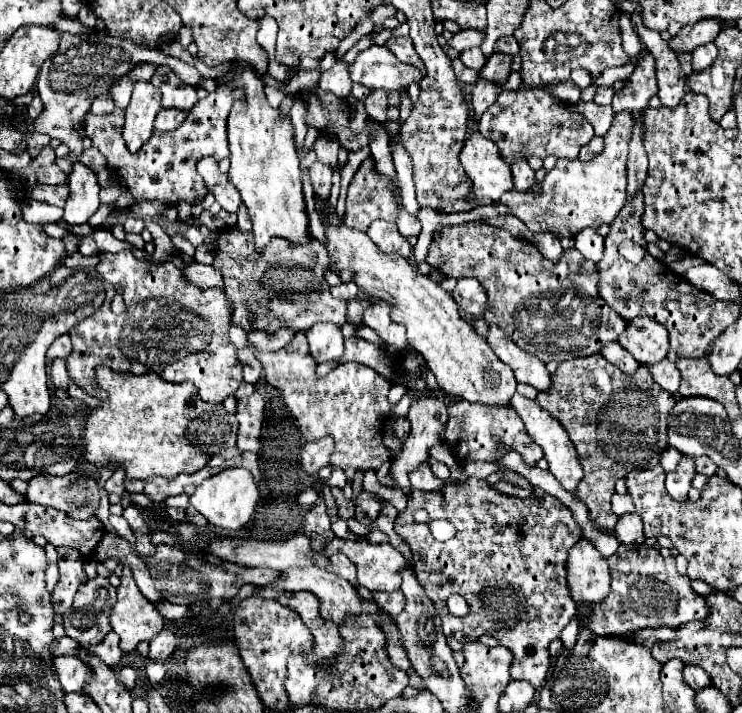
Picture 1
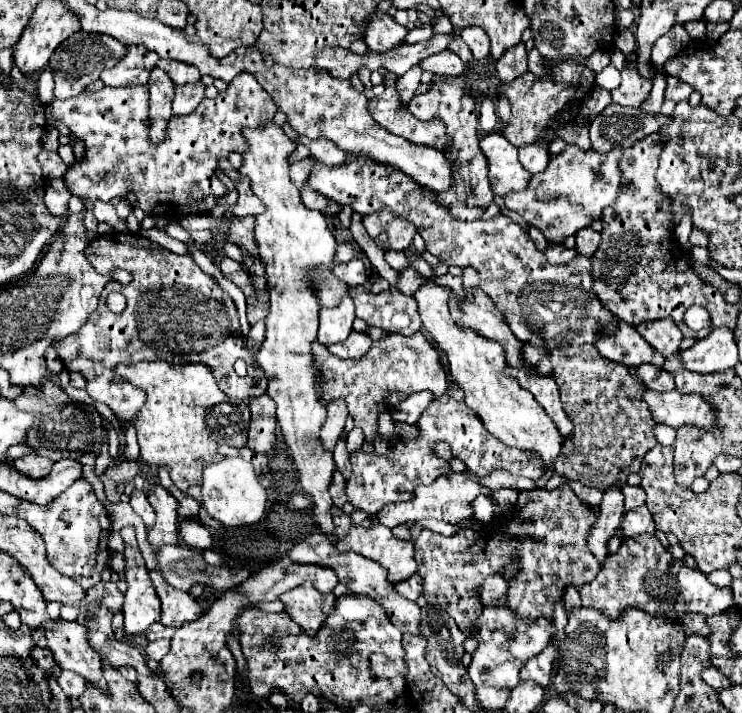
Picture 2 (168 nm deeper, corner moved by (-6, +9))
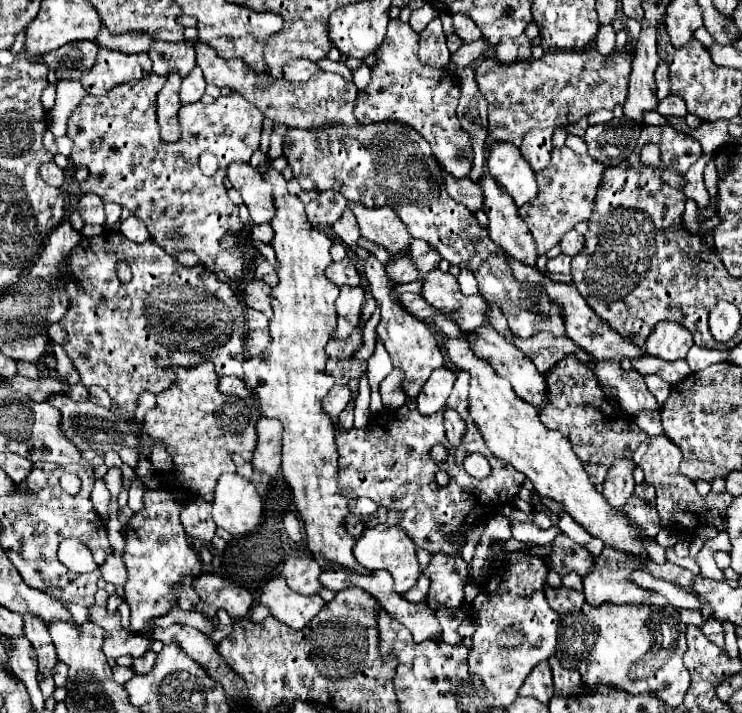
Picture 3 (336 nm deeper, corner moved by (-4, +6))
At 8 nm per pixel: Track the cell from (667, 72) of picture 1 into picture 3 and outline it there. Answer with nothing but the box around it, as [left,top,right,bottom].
[657,95,687,119]

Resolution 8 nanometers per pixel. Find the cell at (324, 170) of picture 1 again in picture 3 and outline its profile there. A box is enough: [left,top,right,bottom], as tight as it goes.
[307,191,347,229]

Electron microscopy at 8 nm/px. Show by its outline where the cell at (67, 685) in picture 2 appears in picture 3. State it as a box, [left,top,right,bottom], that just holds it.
[51,661,67,687]

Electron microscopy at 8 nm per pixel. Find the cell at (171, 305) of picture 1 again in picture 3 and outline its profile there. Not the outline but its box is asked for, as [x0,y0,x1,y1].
[47,231,245,415]

